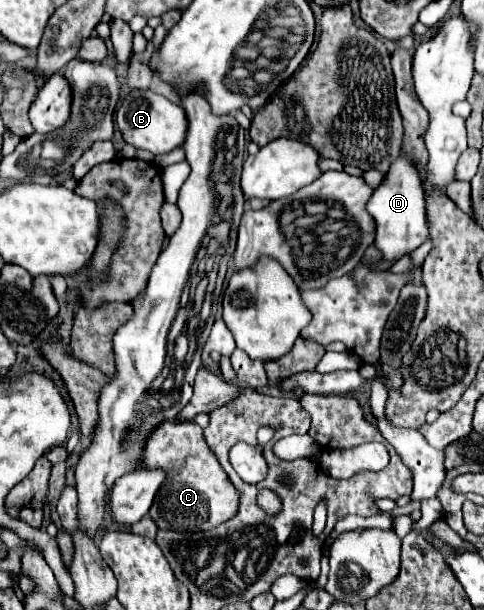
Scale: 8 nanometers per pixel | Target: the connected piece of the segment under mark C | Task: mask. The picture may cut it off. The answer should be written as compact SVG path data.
M167 421L159 423L143 445L141 467L157 467L167 473L163 487L159 489L151 519L159 529L171 531L207 531L229 521L239 507L239 495L229 483L223 467L217 463L213 451L203 443L203 429L195 421Z

